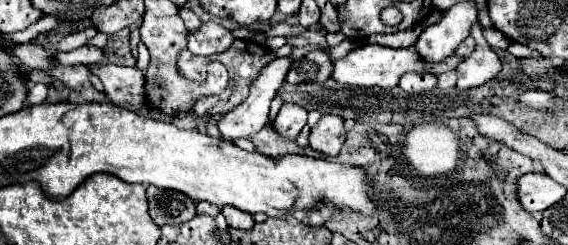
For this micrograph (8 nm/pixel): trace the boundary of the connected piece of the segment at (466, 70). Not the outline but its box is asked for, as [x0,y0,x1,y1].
[456,23,502,89]

